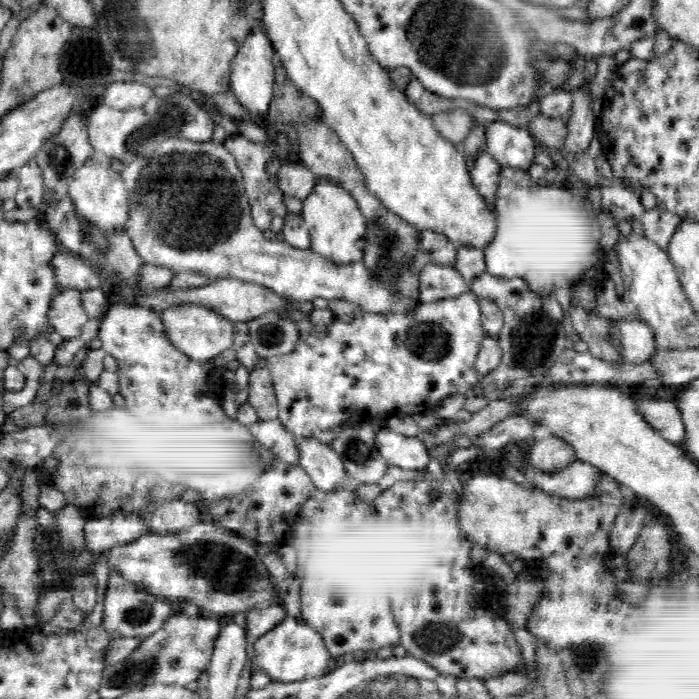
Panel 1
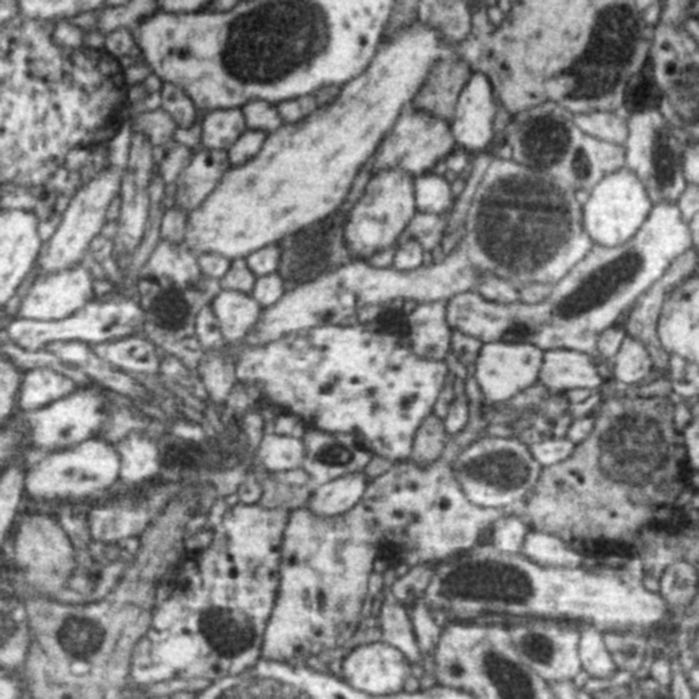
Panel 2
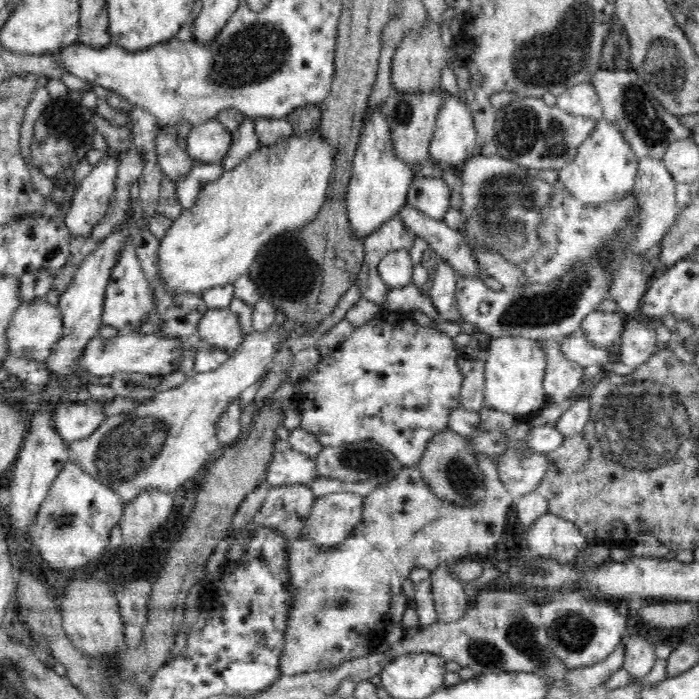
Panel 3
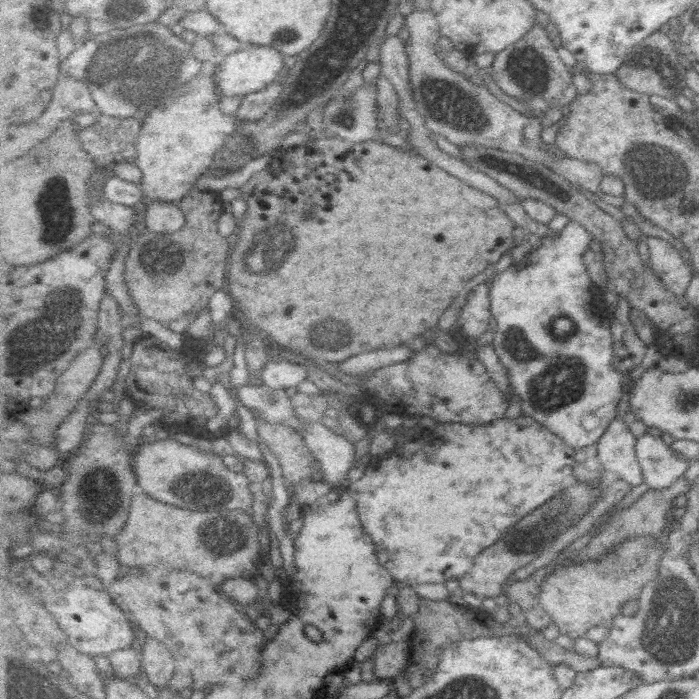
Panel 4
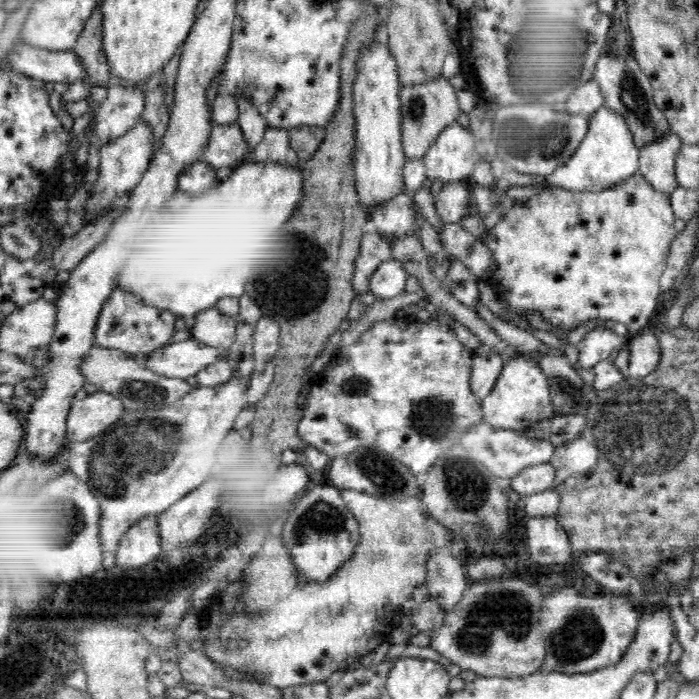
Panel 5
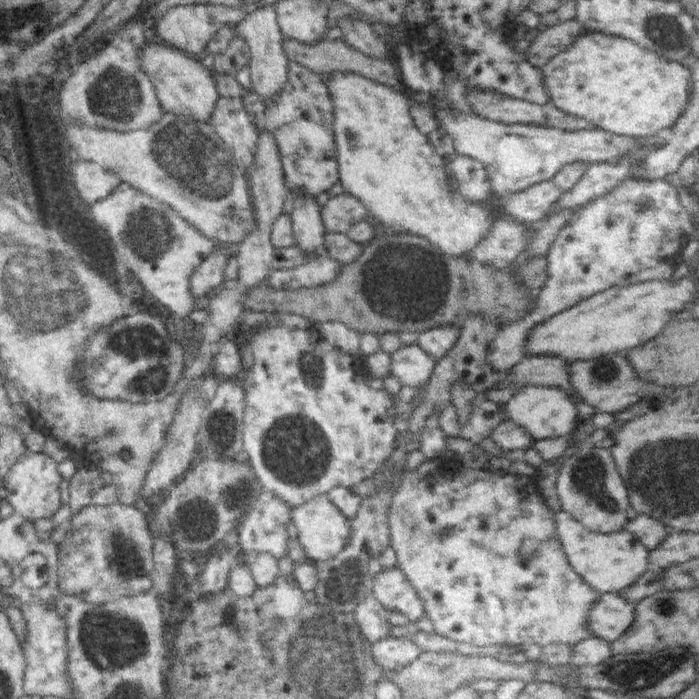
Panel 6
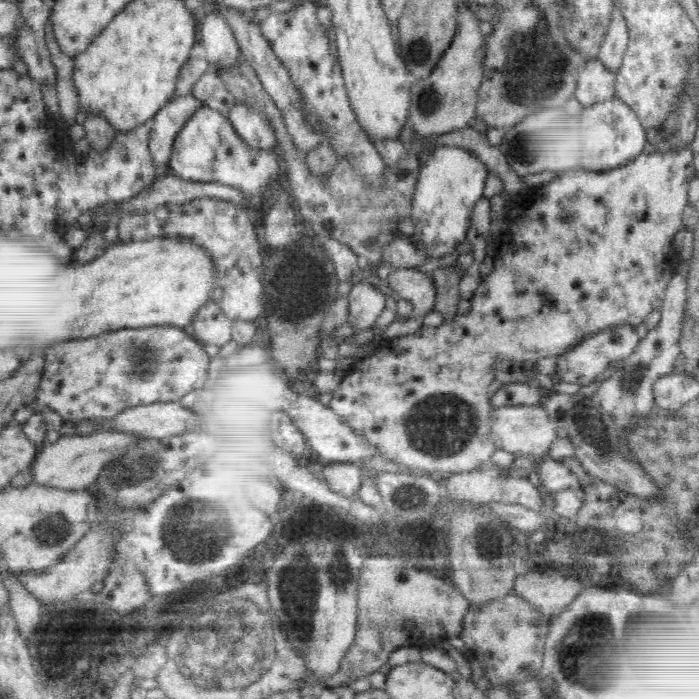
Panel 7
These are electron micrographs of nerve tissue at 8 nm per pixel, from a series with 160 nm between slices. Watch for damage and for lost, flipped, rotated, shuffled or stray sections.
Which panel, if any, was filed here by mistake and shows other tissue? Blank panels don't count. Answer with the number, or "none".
4

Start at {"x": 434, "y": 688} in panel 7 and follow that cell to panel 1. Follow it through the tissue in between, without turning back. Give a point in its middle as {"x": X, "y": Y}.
{"x": 292, "y": 652}

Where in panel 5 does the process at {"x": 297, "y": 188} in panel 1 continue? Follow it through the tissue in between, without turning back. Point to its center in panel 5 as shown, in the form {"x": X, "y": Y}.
{"x": 452, "y": 204}

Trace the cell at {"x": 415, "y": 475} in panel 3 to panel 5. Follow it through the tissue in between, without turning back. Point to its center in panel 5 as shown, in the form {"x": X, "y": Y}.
{"x": 287, "y": 633}

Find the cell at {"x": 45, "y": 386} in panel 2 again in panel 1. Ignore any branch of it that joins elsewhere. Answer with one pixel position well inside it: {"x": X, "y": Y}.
{"x": 661, "y": 415}

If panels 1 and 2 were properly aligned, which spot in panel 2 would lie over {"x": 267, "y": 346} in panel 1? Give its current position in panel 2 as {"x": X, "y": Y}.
{"x": 431, "y": 355}

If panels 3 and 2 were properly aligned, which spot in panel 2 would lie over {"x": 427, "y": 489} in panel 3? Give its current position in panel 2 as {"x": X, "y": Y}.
{"x": 412, "y": 496}

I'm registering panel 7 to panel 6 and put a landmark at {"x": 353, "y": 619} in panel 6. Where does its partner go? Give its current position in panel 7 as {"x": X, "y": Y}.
{"x": 614, "y": 401}

